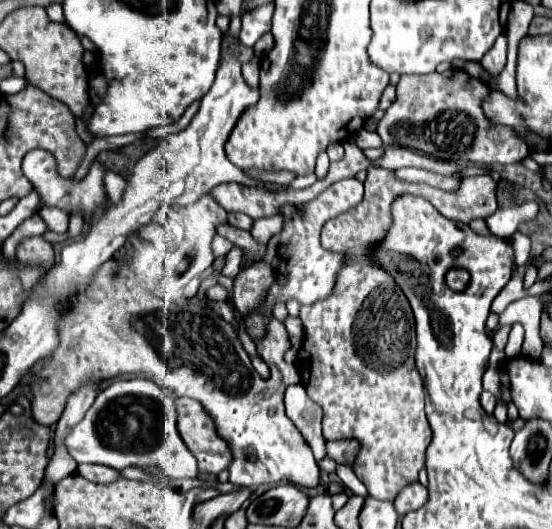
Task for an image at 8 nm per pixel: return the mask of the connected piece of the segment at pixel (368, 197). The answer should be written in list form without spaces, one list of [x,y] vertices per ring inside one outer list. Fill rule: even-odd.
[[[369,167],[365,179],[365,199],[353,209],[329,219],[323,225],[321,243],[331,251],[341,251],[347,255],[347,263],[337,277],[335,291],[315,303],[313,307],[301,307],[301,321],[305,323],[305,341],[299,351],[297,367],[301,371],[303,381],[303,357],[305,357],[305,389],[309,399],[313,399],[323,409],[323,437],[327,441],[339,439],[359,439],[361,449],[355,457],[357,477],[365,483],[371,495],[377,499],[395,499],[397,493],[417,479],[417,473],[425,465],[425,449],[431,441],[431,427],[425,417],[425,387],[417,365],[415,365],[415,349],[417,349],[417,333],[415,333],[415,317],[411,305],[403,291],[393,285],[393,279],[381,271],[369,257],[371,247],[381,239],[381,235],[391,227],[391,203],[395,197],[403,193],[413,193],[429,199],[437,211],[445,217],[469,223],[471,219],[487,219],[497,209],[495,199],[495,181],[491,175],[477,175],[463,179],[457,193],[447,193],[435,189],[425,183],[405,183],[395,177],[393,169]]]

